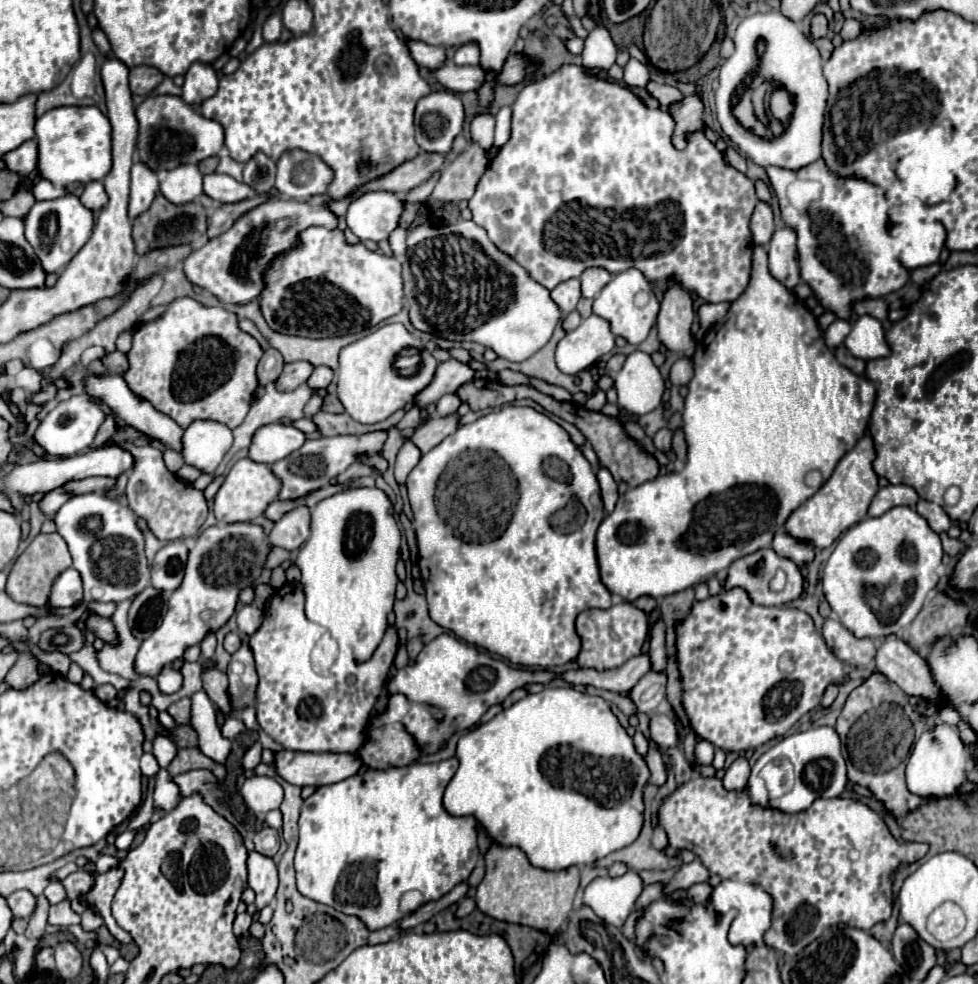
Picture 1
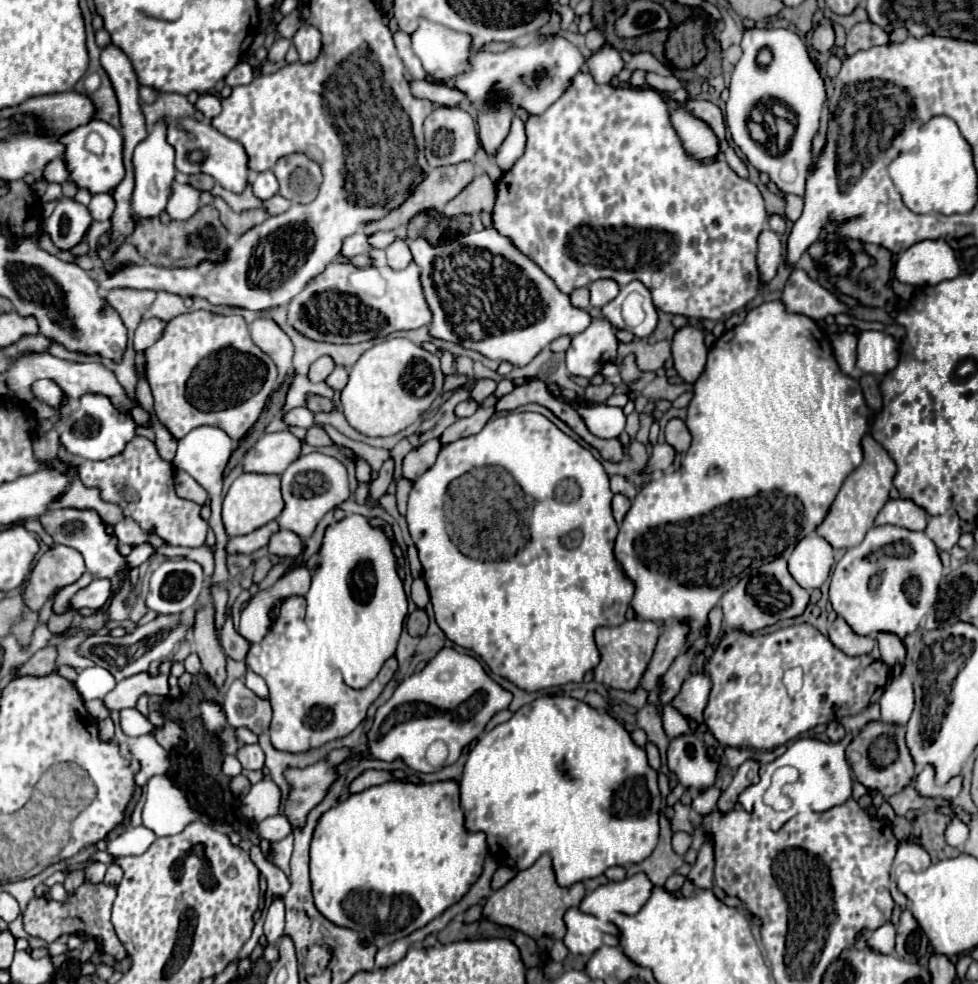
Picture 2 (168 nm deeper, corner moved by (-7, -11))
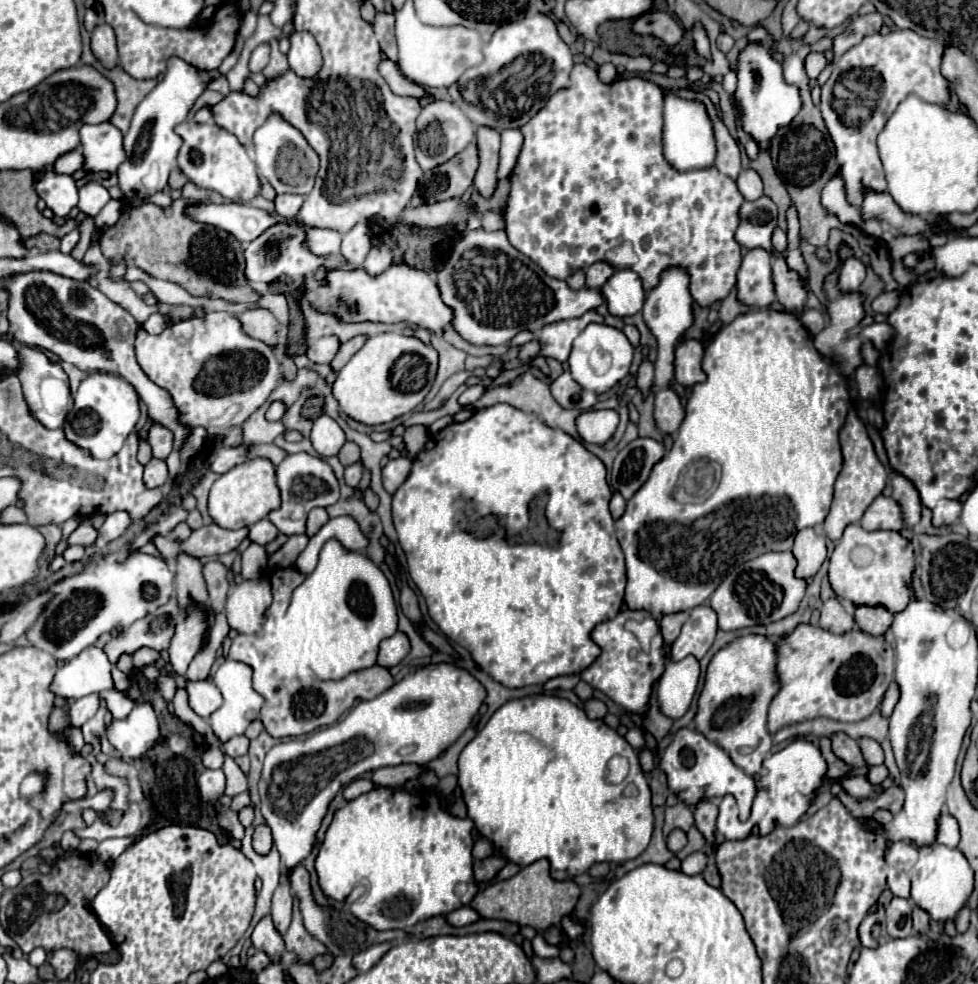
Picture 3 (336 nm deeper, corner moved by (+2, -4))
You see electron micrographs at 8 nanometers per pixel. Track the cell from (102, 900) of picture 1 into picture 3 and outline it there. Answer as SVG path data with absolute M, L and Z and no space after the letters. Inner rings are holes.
M69 851L63 857L59 857L53 865L49 875L41 875L41 873L31 873L27 879L23 879L15 889L7 889L1 897L1 917L7 921L5 909L7 905L25 893L27 885L39 885L45 893L55 893L55 895L63 895L65 897L65 905L59 911L51 911L51 913L41 913L35 915L35 919L31 921L31 925L23 931L23 933L15 933L17 945L21 947L21 951L27 955L31 953L35 947L43 947L45 951L57 951L61 947L69 947L73 949L77 955L99 955L99 953L109 953L111 951L111 941L109 935L105 933L103 925L99 923L99 919L95 917L93 909L89 907L91 901L95 899L95 895L99 893L99 889L103 889L109 881L109 865L103 863L95 853L81 853L81 851Z

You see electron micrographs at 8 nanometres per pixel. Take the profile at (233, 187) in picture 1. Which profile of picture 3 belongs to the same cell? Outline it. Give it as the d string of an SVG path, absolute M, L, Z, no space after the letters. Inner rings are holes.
M277 195L273 201L275 213L279 213L281 217L295 217L301 203L303 203L301 195Z

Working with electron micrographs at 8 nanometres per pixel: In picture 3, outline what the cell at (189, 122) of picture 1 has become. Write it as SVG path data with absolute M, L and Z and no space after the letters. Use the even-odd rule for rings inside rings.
M183 121L175 127L175 133L183 139L179 149L179 167L181 171L199 187L213 189L231 201L249 201L259 193L259 177L255 171L255 163L249 159L245 147L237 141L237 137L215 123L195 123Z

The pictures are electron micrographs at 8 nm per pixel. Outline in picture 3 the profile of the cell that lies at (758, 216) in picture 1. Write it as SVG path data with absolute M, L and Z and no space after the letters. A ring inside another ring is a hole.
M749 249L737 273L737 297L751 309L765 309L775 301L771 281L771 255L765 249Z

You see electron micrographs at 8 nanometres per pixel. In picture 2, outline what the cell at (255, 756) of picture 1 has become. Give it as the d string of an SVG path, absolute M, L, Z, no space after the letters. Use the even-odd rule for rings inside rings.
M242 744L236 750L236 758L246 770L262 770L264 768L264 752L258 744Z

